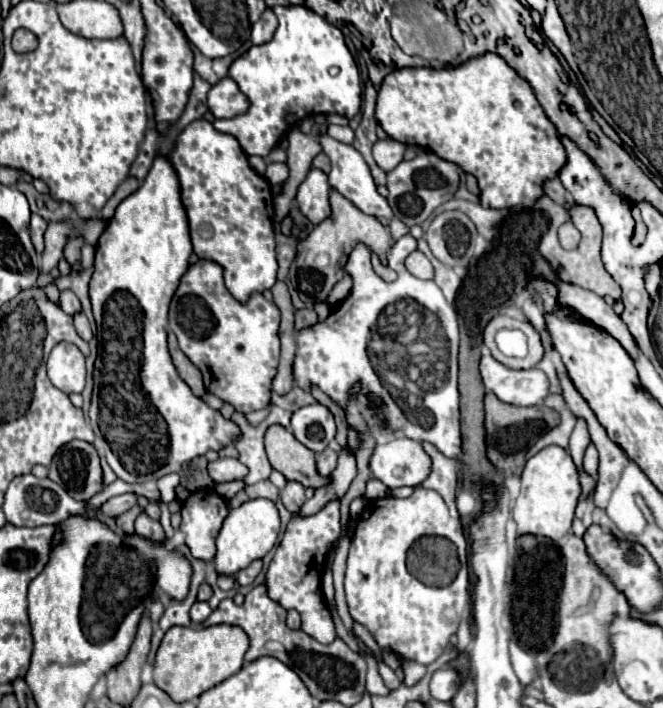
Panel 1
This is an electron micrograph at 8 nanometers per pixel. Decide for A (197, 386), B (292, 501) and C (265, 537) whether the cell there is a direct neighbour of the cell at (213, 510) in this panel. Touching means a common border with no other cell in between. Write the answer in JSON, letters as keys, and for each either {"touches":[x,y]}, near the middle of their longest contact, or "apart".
{"A":"apart","B":"apart","C":{"touches":[217,535]}}

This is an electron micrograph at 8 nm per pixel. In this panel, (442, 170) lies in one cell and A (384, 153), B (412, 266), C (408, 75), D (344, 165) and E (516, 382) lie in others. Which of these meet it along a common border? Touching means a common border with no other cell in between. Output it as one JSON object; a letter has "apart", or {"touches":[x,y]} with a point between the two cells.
{"A":{"touches":[395,166]},"B":"apart","C":{"touches":[444,159]},"D":{"touches":[390,207]},"E":"apart"}

